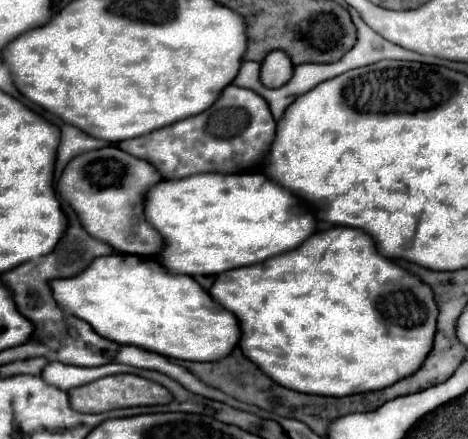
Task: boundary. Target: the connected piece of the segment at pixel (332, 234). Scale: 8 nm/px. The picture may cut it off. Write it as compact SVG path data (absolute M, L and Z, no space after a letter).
M340 226L328 228L328 230L312 234L308 240L304 240L304 244L300 244L300 248L294 248L292 252L284 252L282 256L268 258L262 264L252 264L252 266L222 272L222 274L216 276L216 280L214 280L214 284L208 292L210 292L212 298L218 300L218 304L224 304L224 308L228 308L232 314L236 314L236 318L240 322L240 330L242 330L238 346L242 348L244 356L248 360L252 360L256 366L260 366L260 370L266 376L270 376L276 384L286 386L286 388L296 390L296 392L304 392L304 394L350 396L350 394L374 392L374 390L386 388L386 386L414 374L422 366L424 358L432 350L432 338L436 334L438 308L436 308L430 286L424 284L418 276L406 272L404 268L400 268L392 260L378 254L372 238L366 232L358 230L358 228L340 228Z

